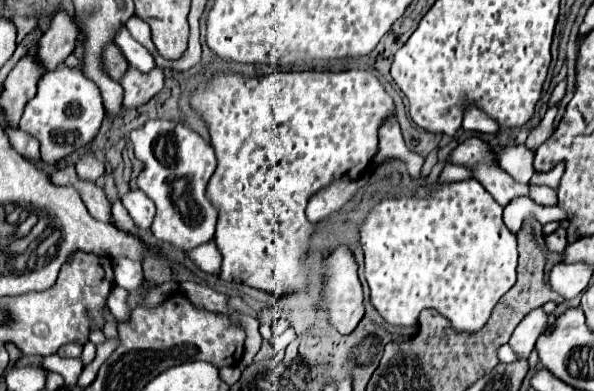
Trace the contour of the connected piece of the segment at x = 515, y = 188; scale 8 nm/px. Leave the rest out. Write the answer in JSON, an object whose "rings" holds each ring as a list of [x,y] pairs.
{"rings":[[[471,137],[459,144],[451,154],[453,164],[469,166],[475,170],[475,178],[491,192],[491,196],[501,204],[507,206],[511,200],[519,196],[529,196],[529,184],[515,182],[507,172],[503,172],[495,164],[495,154],[477,137]]]}

